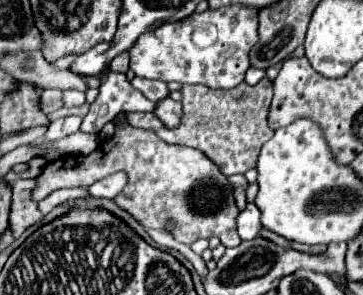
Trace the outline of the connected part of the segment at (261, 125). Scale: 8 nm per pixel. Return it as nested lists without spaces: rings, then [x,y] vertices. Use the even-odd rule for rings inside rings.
[[[264,77],[258,85],[250,87],[240,83],[236,89],[208,89],[204,85],[184,85],[182,89],[182,107],[184,117],[176,129],[164,129],[162,121],[154,113],[128,113],[126,123],[132,127],[152,129],[170,145],[184,145],[202,151],[210,161],[214,161],[224,175],[246,173],[256,167],[256,153],[260,145],[272,139],[274,131],[266,123],[268,107],[272,101],[272,83]]]

